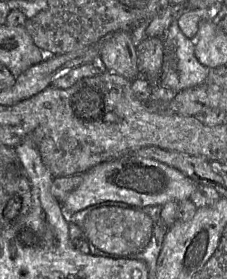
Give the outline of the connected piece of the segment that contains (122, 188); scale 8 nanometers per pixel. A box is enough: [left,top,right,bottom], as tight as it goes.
[62,156,198,215]

